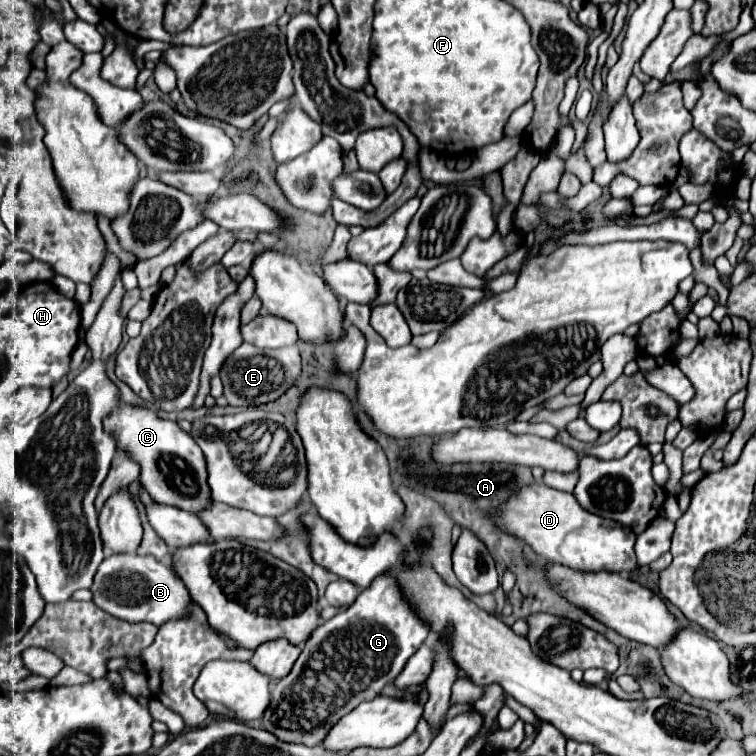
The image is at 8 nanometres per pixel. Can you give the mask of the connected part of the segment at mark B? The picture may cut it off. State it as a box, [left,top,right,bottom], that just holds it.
[90,554,190,626]

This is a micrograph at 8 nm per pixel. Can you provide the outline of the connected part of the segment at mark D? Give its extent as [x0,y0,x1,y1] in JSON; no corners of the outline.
[498,484,636,572]

